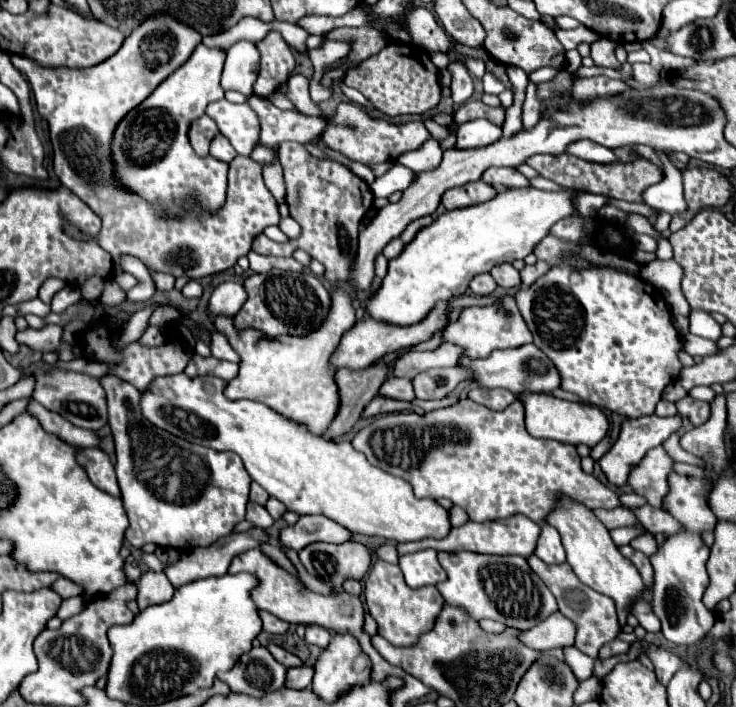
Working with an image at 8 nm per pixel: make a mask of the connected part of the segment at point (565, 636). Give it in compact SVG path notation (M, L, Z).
M554 612L542 624L534 626L528 632L522 632L522 642L534 650L550 650L550 648L566 648L574 644L576 626L572 620Z

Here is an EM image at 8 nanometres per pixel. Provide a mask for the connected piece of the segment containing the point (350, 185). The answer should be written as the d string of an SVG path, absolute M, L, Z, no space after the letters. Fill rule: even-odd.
M295 142L280 145L280 164L286 180L286 204L290 208L290 216L302 228L302 234L296 240L282 244L282 256L292 256L296 248L306 250L326 266L324 278L330 284L346 284L358 248L360 222L374 202L370 186L342 164L312 158L304 146Z

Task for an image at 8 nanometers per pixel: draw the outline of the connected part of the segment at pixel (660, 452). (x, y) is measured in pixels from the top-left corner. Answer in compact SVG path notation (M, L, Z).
M664 446L652 448L640 466L630 472L628 484L642 494L650 506L664 508L664 498L668 494L668 476L674 472L674 460L668 456Z

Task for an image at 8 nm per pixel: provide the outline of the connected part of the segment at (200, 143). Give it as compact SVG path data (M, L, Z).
M202 116L202 118L194 120L194 124L190 124L188 138L190 138L190 144L198 156L208 154L208 146L210 146L210 140L214 138L214 134L218 134L218 126L208 116Z

